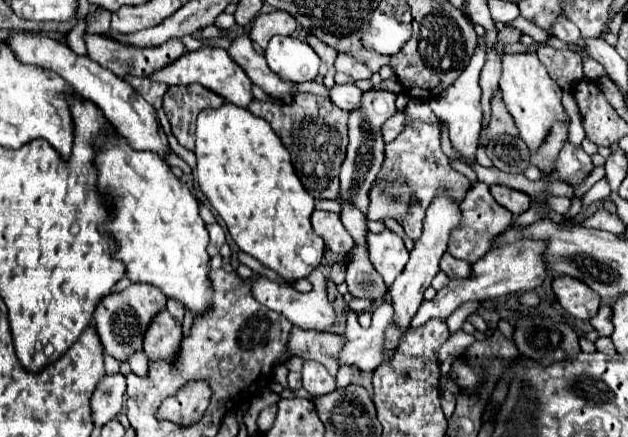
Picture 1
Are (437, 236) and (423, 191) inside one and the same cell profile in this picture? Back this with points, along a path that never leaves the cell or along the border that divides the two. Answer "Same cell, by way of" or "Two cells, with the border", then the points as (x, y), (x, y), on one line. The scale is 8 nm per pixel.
Two cells, with the border (415, 243), (422, 235), (426, 210), (436, 196), (444, 195), (459, 205)

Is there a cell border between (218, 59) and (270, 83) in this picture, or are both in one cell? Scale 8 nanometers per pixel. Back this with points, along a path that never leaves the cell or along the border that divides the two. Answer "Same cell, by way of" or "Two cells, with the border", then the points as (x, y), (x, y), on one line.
Two cells, with the border (227, 49), (230, 58), (244, 70), (253, 83)

